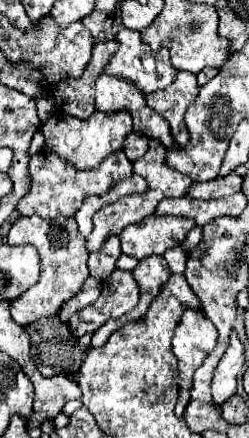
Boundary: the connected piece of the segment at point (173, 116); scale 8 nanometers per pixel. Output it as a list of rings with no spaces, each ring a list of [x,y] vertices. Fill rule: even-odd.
[[[179,72],[171,86],[147,96],[149,106],[169,122],[173,140],[177,144],[189,142],[189,132],[185,130],[183,114],[185,114],[187,106],[193,102],[193,98],[197,98],[197,90],[199,90],[199,86],[195,82],[195,74]]]

